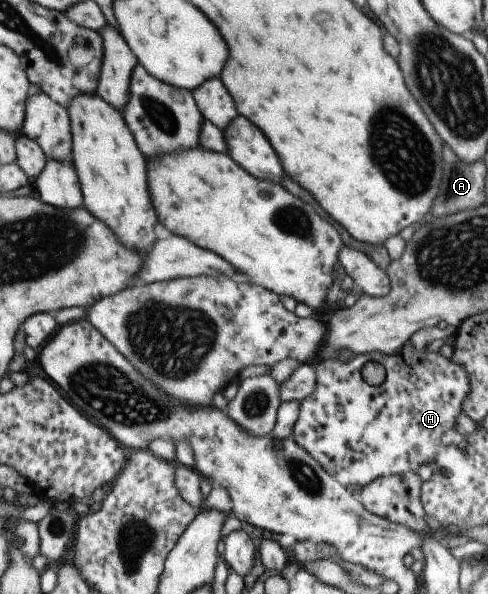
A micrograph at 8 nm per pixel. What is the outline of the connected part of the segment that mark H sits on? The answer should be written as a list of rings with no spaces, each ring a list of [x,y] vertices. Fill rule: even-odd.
[[[408,341],[391,355],[365,353],[345,361],[323,360],[315,366],[313,391],[297,403],[297,419],[291,437],[325,473],[350,491],[355,487],[363,488],[377,477],[401,475],[405,471],[417,473],[422,464],[434,465],[431,475],[443,473],[459,465],[457,447],[465,447],[465,435],[457,433],[455,419],[463,412],[461,403],[467,393],[469,379],[459,363],[445,359],[439,351],[415,349]],[[366,362],[377,362],[385,369],[385,380],[378,387],[367,385],[361,377],[361,368]]]

